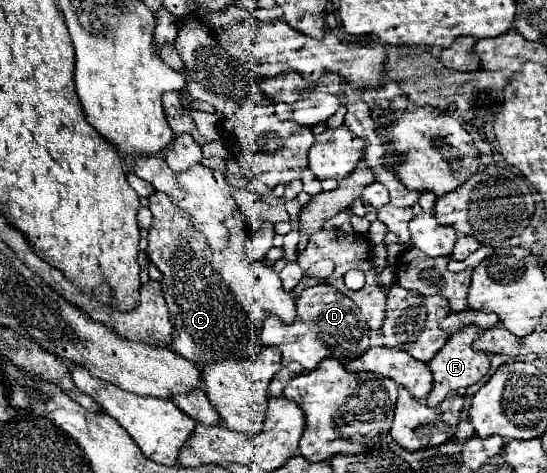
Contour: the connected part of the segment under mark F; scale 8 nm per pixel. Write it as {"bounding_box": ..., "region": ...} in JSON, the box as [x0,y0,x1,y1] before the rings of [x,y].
{"bounding_box":[426,326,490,408],"region":[[[468,326],[456,334],[452,334],[446,342],[446,346],[432,358],[432,362],[428,364],[432,374],[434,374],[434,388],[432,392],[428,394],[426,398],[426,404],[430,408],[436,408],[442,404],[442,400],[446,398],[448,392],[452,390],[460,390],[460,388],[468,388],[476,382],[480,382],[488,370],[490,370],[490,360],[488,360],[488,354],[482,354],[482,352],[474,352],[472,350],[472,342],[476,340],[478,336],[478,328],[476,326]]]}

